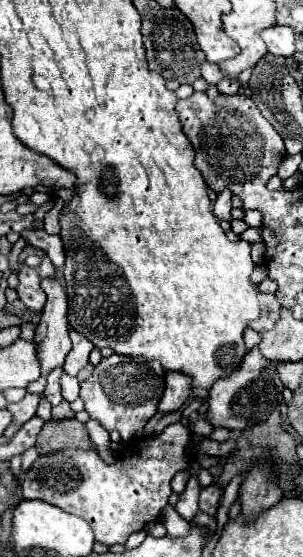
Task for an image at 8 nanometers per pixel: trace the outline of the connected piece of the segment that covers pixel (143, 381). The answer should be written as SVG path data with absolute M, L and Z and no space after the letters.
M125 355L103 357L93 375L81 383L81 399L85 401L85 411L107 431L119 431L123 441L139 441L143 437L143 427L157 413L163 391L165 369L159 361Z

